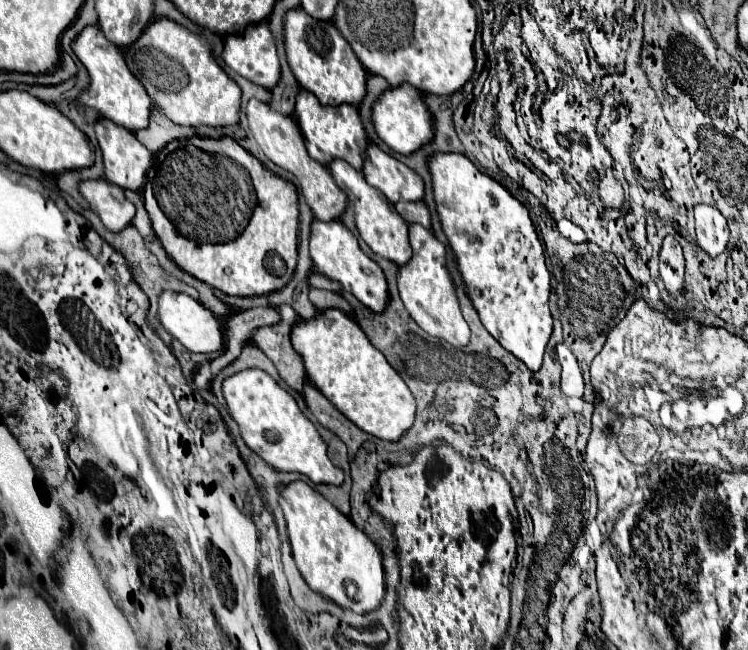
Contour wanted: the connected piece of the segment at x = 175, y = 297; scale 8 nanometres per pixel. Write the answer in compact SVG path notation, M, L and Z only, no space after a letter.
M163 291L159 295L159 323L169 335L173 335L181 345L193 353L215 353L223 347L223 325L221 321L199 301L191 299L187 293Z

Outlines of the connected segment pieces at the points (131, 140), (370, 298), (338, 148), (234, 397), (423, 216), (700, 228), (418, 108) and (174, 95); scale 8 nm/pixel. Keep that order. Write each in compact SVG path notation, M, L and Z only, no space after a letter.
M99 119L95 123L95 135L97 135L99 147L101 147L101 153L103 153L105 179L109 183L119 185L121 189L137 191L145 183L145 175L147 175L147 169L149 169L149 163L151 163L149 149L145 145L141 145L129 129L119 127L117 123L113 123L109 119Z
M313 219L311 235L309 235L309 251L311 251L313 265L321 275L325 275L333 281L339 281L341 287L345 287L345 291L353 293L369 309L373 309L377 313L383 311L383 307L387 303L385 275L383 275L381 267L361 251L355 235L341 221L325 223L325 221Z
M305 89L299 91L295 101L293 117L305 137L307 153L319 161L321 165L329 165L331 159L343 159L351 163L357 171L363 167L363 151L367 147L367 135L361 125L359 113L355 105L337 105L337 107L321 107L317 97Z
M245 369L227 377L223 381L223 397L247 447L259 453L271 467L303 473L313 483L343 483L343 471L329 461L327 447L315 425L299 411L295 399L265 371Z
M397 201L395 203L397 213L407 221L407 223L419 223L425 229L431 227L431 219L429 219L429 211L425 207L423 201Z
M697 205L695 227L697 227L697 243L709 257L717 257L727 249L729 227L727 219L721 215L719 209L709 205Z
M403 83L399 87L383 91L371 109L371 119L373 119L377 135L393 151L403 153L403 155L411 155L421 145L429 143L433 139L433 119L429 115L429 109L423 101L423 95L409 83Z
M159 17L131 43L123 55L131 73L141 81L153 105L163 111L177 125L209 125L225 127L239 121L241 89L239 85L217 65L209 53L205 37L193 35L173 19Z

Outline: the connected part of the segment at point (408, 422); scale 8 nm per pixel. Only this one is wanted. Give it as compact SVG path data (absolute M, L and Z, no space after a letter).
M325 309L309 321L299 319L291 331L291 345L303 359L309 383L365 433L397 441L413 425L415 399L409 387L343 311Z

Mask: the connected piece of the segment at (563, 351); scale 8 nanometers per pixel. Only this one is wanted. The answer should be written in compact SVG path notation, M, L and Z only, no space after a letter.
M559 343L555 347L555 351L557 351L557 359L563 367L563 371L561 371L561 391L563 391L563 395L583 397L583 375L581 375L581 369L579 369L579 363L577 363L573 351L563 343Z

